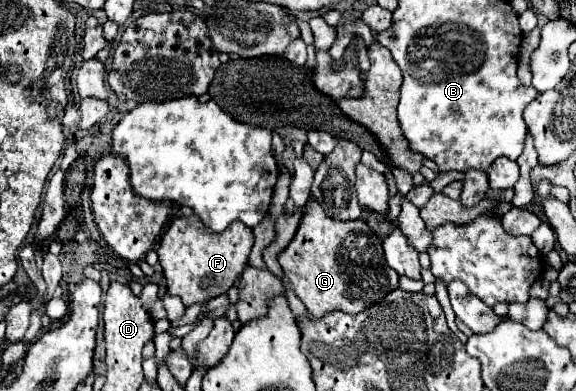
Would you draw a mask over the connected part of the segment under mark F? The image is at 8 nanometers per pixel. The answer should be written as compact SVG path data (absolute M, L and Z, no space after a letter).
M197 215L173 219L157 249L159 263L167 279L167 291L177 295L187 307L223 295L247 267L251 247L253 231L241 221L231 223L223 233L213 233Z

